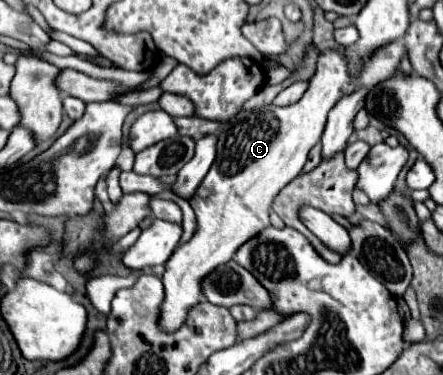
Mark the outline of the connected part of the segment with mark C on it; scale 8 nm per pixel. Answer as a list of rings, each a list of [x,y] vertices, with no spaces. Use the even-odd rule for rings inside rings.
[[[392,41],[362,61],[360,73],[350,77],[346,55],[338,53],[336,49],[326,49],[320,53],[316,73],[308,81],[308,89],[296,105],[268,105],[266,109],[242,111],[224,125],[218,135],[216,161],[212,163],[204,181],[198,185],[196,193],[190,197],[190,205],[198,219],[198,229],[194,237],[188,243],[176,247],[172,257],[166,261],[166,273],[162,277],[166,301],[162,303],[160,313],[164,329],[174,331],[182,325],[188,305],[196,305],[200,299],[198,281],[206,273],[214,271],[220,263],[230,261],[238,245],[270,225],[268,213],[274,197],[284,185],[300,175],[308,159],[308,151],[320,141],[328,111],[344,95],[354,93],[356,89],[374,87],[390,77],[390,73],[396,73],[404,53],[404,43]]]

